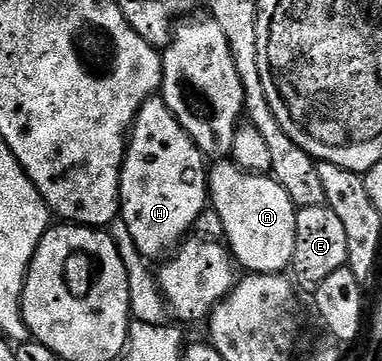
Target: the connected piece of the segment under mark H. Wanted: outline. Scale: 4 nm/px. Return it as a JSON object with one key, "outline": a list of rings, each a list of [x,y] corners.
{"outline":[[[152,97],[145,101],[145,105],[137,113],[134,127],[129,132],[127,154],[123,156],[119,178],[119,206],[121,218],[129,227],[130,236],[147,261],[159,258],[162,260],[168,253],[174,252],[192,234],[191,226],[202,217],[203,210],[208,210],[208,160],[199,150],[199,146],[191,140],[189,133],[181,129],[177,117],[173,117],[162,98]]]}

